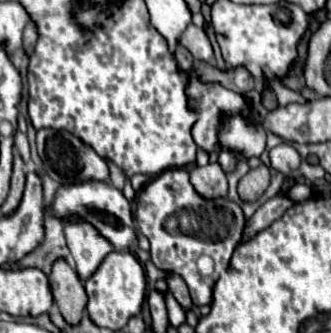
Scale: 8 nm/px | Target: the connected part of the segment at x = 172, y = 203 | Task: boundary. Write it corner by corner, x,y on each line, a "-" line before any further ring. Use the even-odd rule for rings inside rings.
171,168
149,180
135,200
135,220
139,230
151,242
151,262
171,274
179,274
191,292
195,306
211,304
213,286
221,272
227,270
231,254
239,244
245,230
245,216
237,202
229,198
201,198
191,186
189,172
183,168
-
207,254
215,262
211,276
201,276
197,270
197,258

